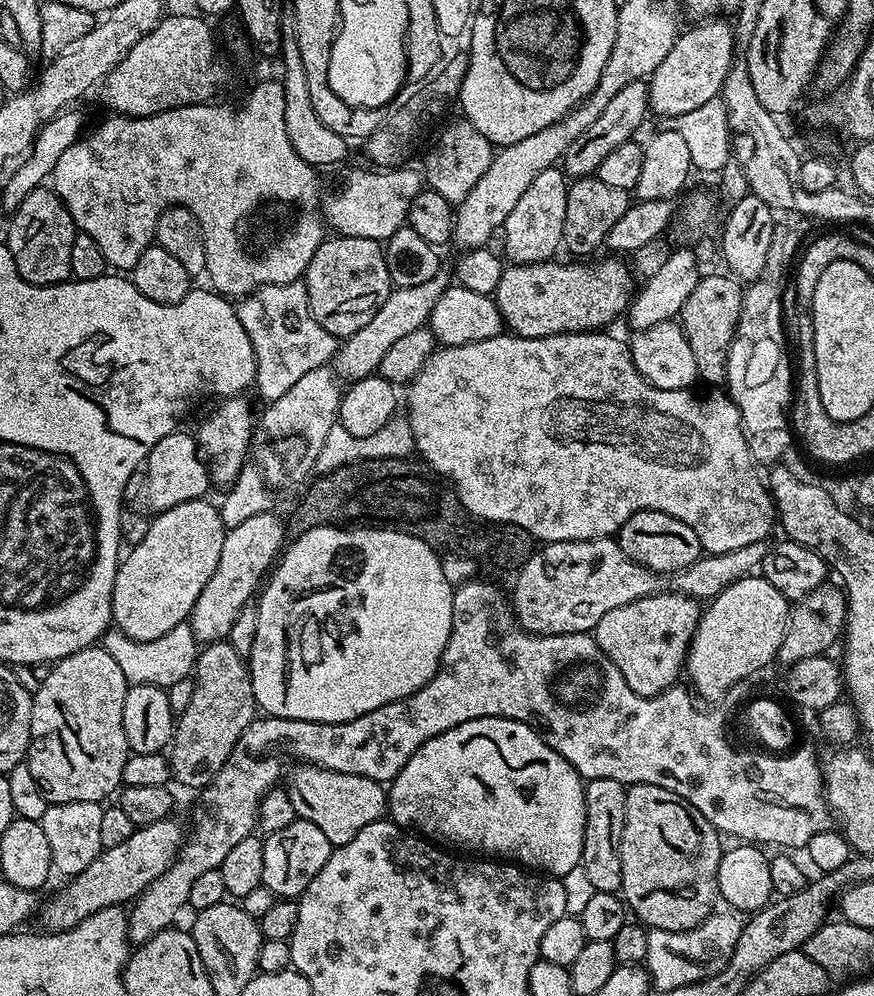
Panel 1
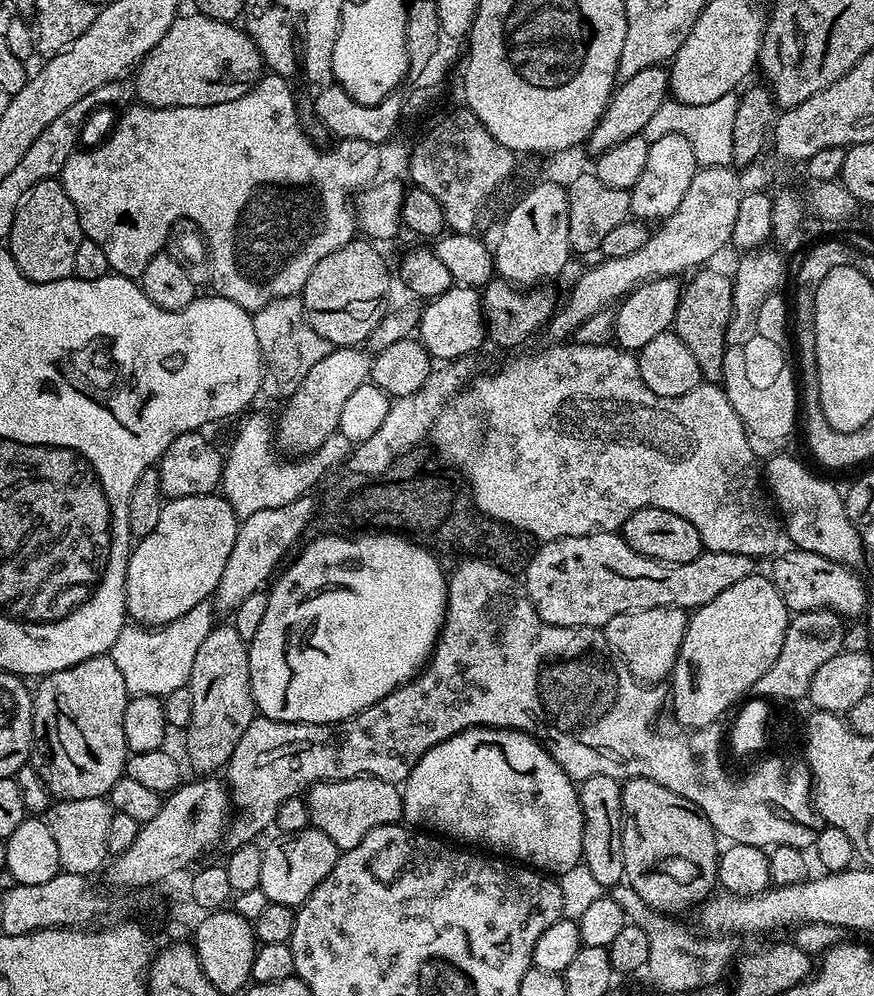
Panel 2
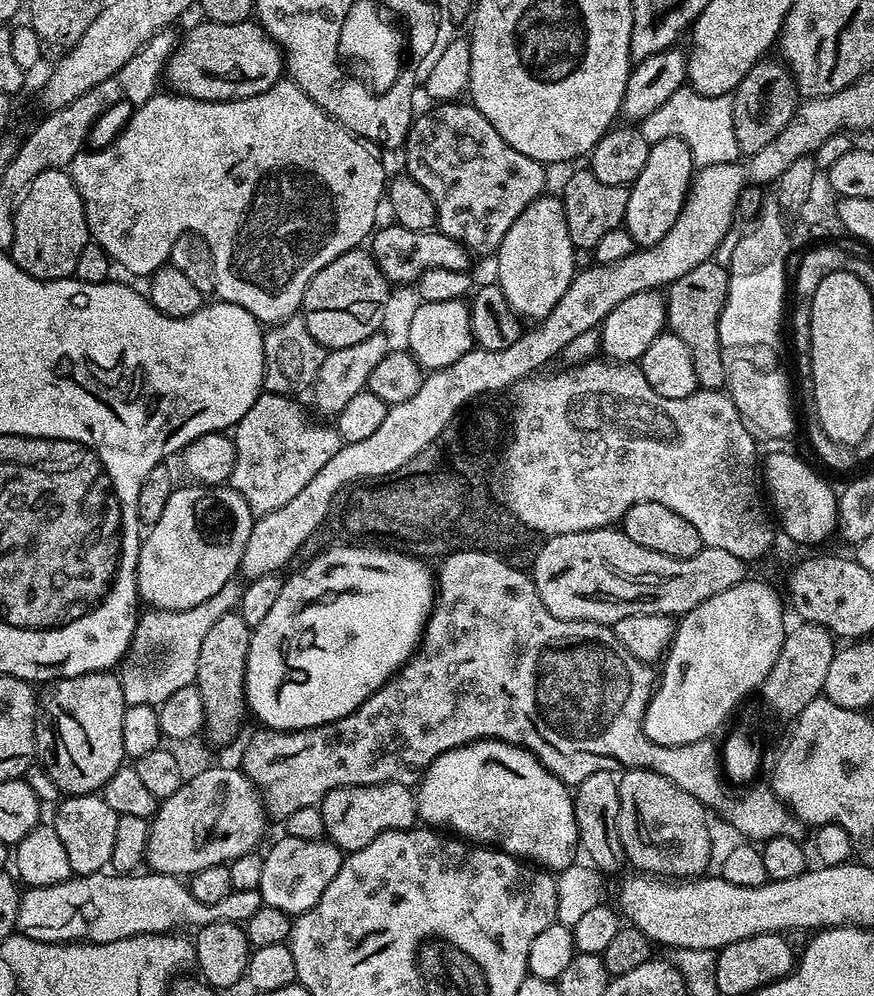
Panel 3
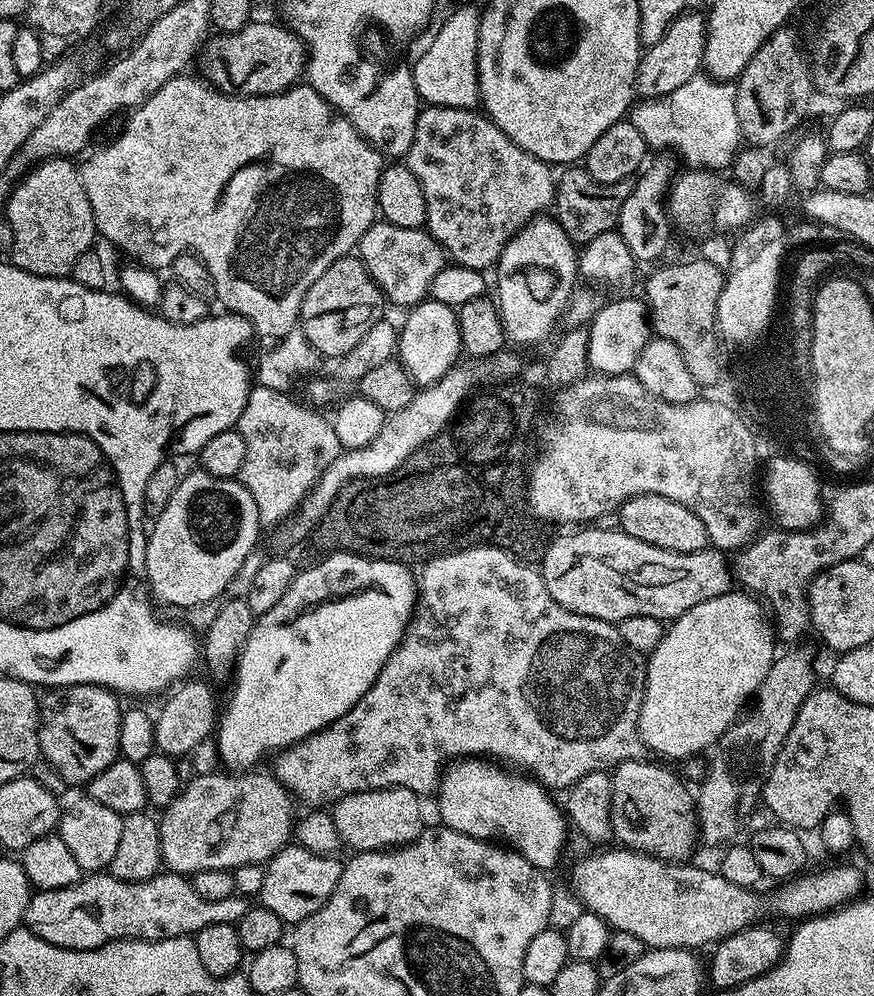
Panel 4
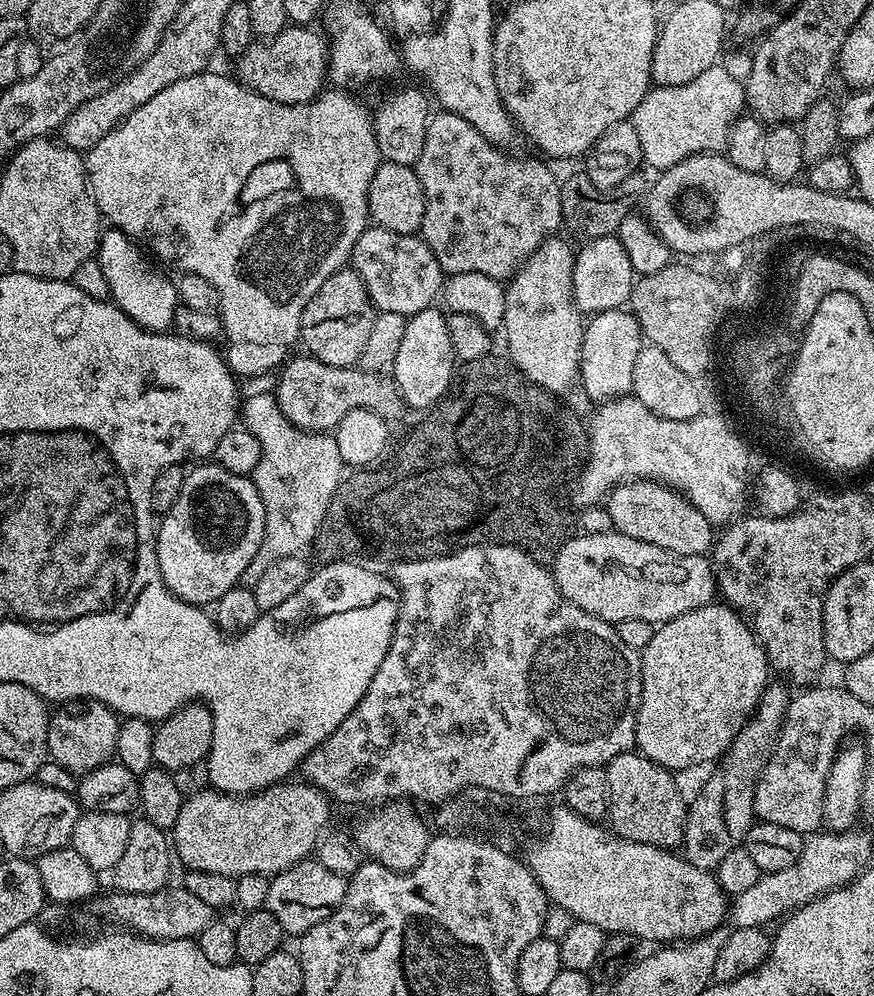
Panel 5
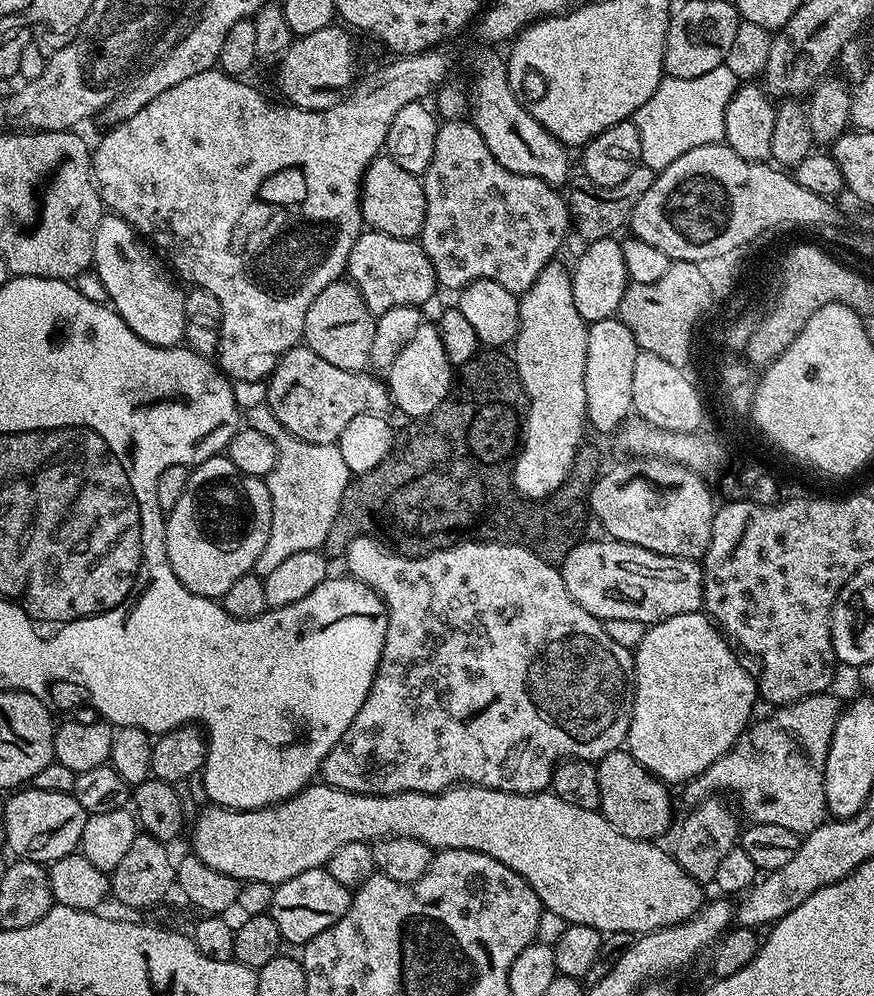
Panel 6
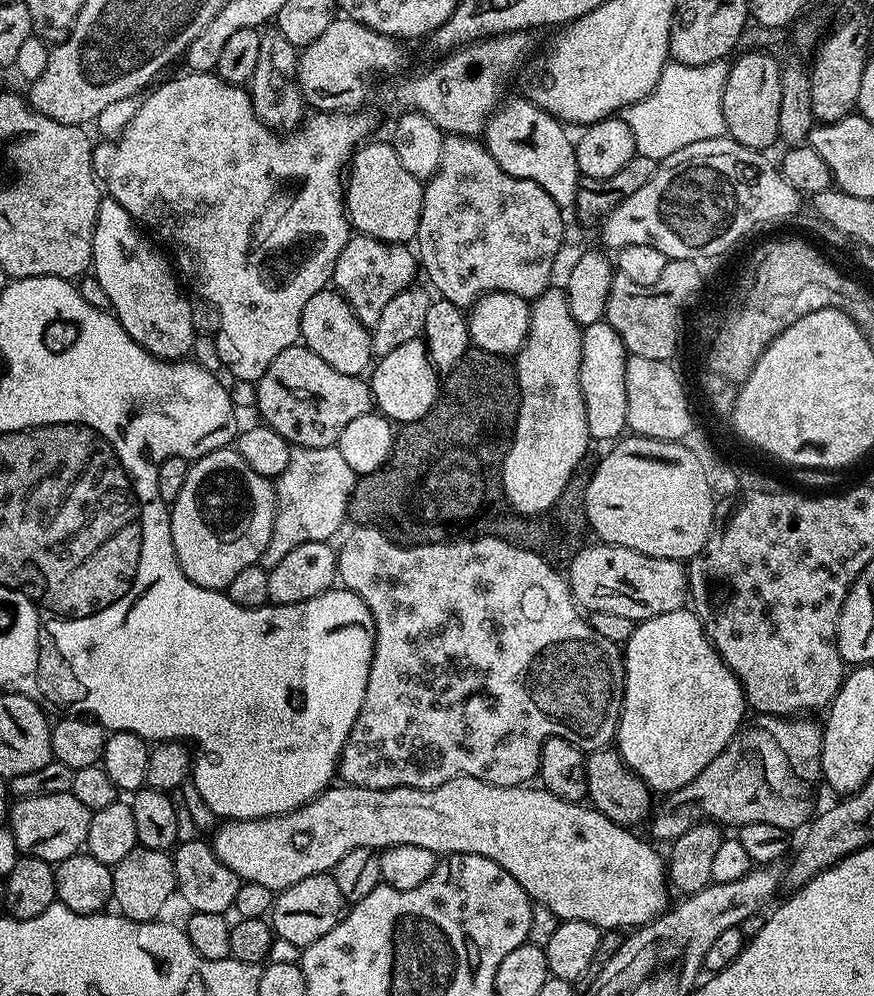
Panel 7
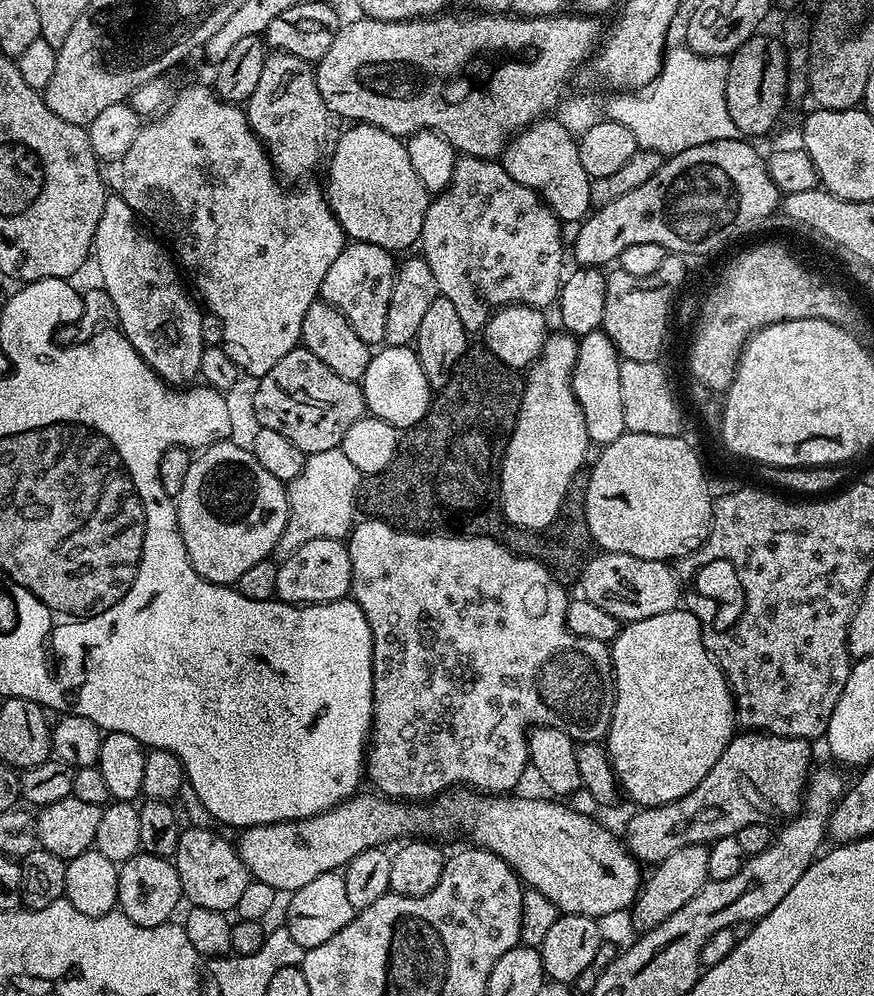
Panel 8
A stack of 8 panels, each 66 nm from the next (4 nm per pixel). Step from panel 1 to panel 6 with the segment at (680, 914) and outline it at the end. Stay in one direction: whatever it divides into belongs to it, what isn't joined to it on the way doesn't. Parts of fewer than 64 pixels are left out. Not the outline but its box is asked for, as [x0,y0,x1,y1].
[596,750,672,841]

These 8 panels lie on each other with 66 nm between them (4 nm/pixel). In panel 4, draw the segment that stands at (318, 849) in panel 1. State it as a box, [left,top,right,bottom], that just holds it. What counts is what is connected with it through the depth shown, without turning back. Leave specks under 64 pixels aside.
[258,842,344,926]

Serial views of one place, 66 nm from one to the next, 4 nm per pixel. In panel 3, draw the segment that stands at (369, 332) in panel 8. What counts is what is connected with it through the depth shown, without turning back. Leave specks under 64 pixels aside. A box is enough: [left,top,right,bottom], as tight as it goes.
[370,222,470,285]

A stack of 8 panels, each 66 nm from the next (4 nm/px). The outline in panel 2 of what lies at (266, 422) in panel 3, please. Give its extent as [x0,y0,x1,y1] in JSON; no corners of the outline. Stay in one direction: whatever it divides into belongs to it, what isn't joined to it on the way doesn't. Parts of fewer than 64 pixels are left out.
[220,412,345,518]

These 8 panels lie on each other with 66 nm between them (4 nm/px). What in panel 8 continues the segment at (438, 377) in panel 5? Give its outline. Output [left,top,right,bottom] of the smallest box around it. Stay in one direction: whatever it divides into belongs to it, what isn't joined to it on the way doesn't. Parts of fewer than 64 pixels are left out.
[362,344,434,430]

